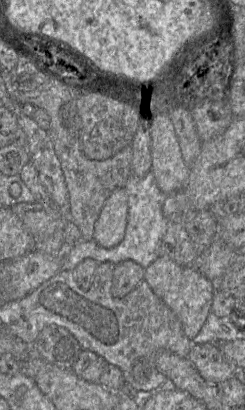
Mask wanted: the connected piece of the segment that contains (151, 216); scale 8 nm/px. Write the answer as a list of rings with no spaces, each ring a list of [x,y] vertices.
[[[152,170],[143,177],[131,174],[124,188],[128,195],[128,217],[123,240],[112,248],[104,248],[93,239],[82,240],[72,248],[67,248],[63,255],[62,269],[74,271],[77,265],[87,258],[92,258],[98,263],[110,262],[114,265],[132,260],[146,269],[159,257],[159,246],[170,223],[162,212],[167,194],[159,188]]]

